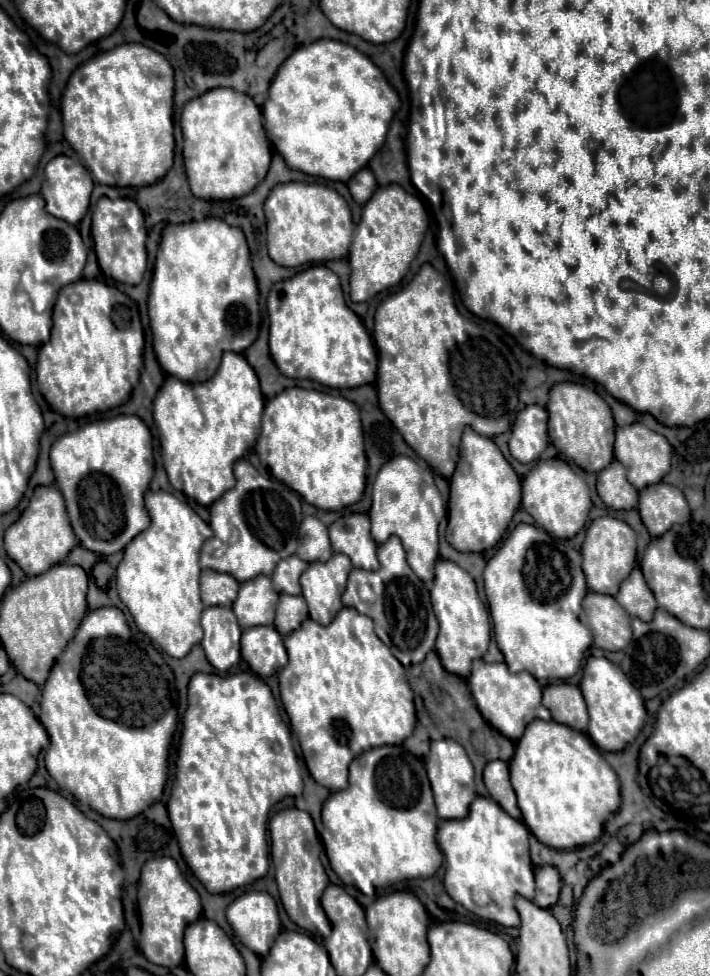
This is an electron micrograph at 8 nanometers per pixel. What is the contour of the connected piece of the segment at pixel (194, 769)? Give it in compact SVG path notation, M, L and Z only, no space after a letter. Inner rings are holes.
M248 671L228 673L226 677L196 673L188 685L188 709L182 721L176 783L168 801L168 815L182 855L200 883L210 893L226 893L264 877L270 865L266 841L268 811L276 801L300 793L298 759L270 687Z

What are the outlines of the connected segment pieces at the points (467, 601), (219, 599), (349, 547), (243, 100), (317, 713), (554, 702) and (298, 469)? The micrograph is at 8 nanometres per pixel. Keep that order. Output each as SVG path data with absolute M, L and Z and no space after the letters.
M438 559L436 561L436 581L430 591L434 615L438 619L438 637L436 637L436 653L442 659L446 671L468 677L472 669L472 661L480 659L488 651L490 643L490 619L484 603L478 597L476 583L468 571L458 567L452 561Z
M202 569L200 589L202 589L202 603L206 607L212 607L212 605L232 607L232 601L236 599L236 593L238 593L238 581L226 573Z
M350 513L330 525L330 541L336 553L350 557L354 567L376 571L376 543L370 537L370 521L366 513Z
M212 89L190 99L182 109L184 167L190 189L198 199L236 199L248 195L270 167L272 147L262 127L262 113L252 97L234 89Z
M344 607L330 625L306 619L300 629L284 639L288 664L278 673L280 699L290 717L290 725L300 741L310 775L330 791L348 787L350 761L378 745L400 745L412 735L416 725L414 693L406 679L406 669L392 651L374 633L370 617L360 615L354 607Z
M554 683L544 689L542 703L550 709L552 719L556 723L568 725L576 731L586 731L588 727L588 711L582 699L582 693L576 685Z
M302 387L284 389L266 403L254 449L272 477L284 481L318 509L338 511L362 499L366 455L360 411L340 395Z

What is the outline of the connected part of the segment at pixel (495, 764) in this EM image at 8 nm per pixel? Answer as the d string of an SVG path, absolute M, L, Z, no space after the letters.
M490 761L484 769L484 783L490 797L514 819L520 819L520 809L516 803L516 793L510 783L510 771L506 761Z

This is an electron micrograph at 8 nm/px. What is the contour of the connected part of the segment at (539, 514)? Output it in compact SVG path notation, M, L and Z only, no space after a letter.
M544 459L538 461L530 473L522 479L522 507L534 517L534 521L544 527L552 537L570 539L574 537L588 519L590 493L586 481L572 471L564 459Z

